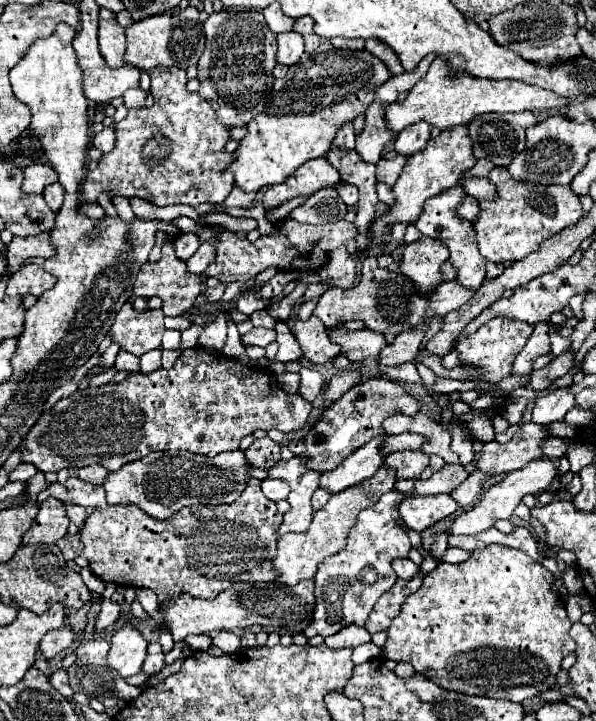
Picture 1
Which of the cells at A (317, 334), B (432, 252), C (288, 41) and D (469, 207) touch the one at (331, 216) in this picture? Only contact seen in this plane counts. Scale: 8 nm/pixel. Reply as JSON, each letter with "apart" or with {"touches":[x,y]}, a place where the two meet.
{"A":"apart","B":"apart","C":"apart","D":"apart"}

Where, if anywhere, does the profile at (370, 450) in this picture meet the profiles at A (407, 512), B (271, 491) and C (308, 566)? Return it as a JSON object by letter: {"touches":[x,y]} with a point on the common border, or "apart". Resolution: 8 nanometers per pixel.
{"A":"apart","B":"apart","C":{"touches":[359,483]}}

